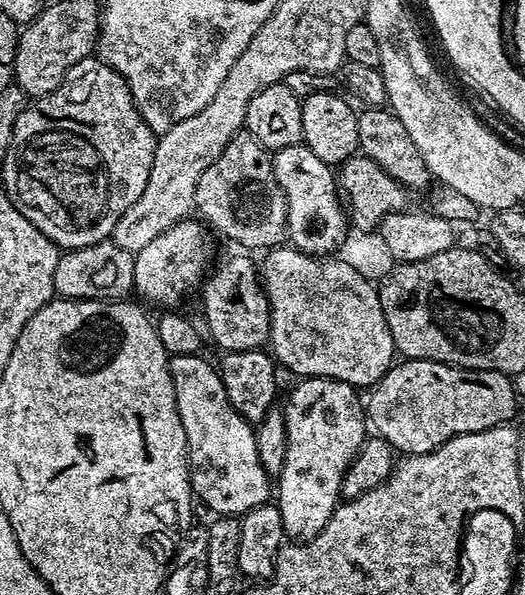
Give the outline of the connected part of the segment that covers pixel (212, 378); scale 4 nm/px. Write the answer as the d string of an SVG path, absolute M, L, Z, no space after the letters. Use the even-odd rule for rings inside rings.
M179 357L170 362L170 374L176 391L176 407L186 436L190 488L193 496L211 509L211 514L232 517L247 513L257 505L267 504L272 497L272 478L264 471L260 455L256 451L255 426L244 420L232 407L228 391L224 391L221 372L202 360Z

